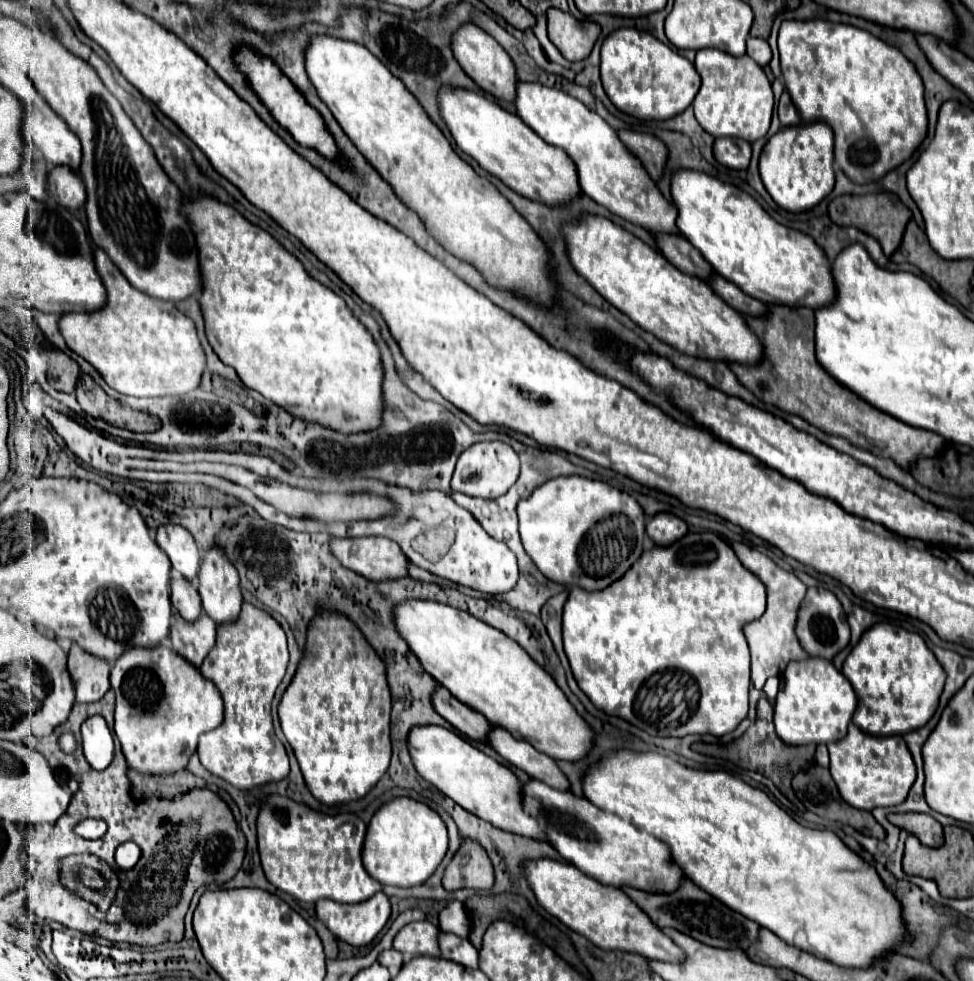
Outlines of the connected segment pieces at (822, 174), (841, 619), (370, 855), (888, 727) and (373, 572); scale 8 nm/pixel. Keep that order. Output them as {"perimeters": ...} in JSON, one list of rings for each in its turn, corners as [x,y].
{"perimeters":[[[[823,121],[783,127],[761,151],[759,173],[771,199],[785,211],[799,213],[821,203],[835,185],[833,173],[833,133]]],[[[809,587],[803,599],[803,605],[799,607],[799,613],[797,613],[795,633],[801,641],[801,647],[807,651],[807,655],[833,659],[849,643],[849,625],[839,599],[827,589]]],[[[395,797],[383,803],[369,821],[363,841],[363,865],[381,885],[421,885],[441,863],[447,853],[447,843],[447,827],[431,807],[411,797]]],[[[875,623],[851,649],[843,663],[843,675],[857,693],[857,711],[853,723],[871,735],[903,735],[923,727],[939,705],[945,673],[919,633]]],[[[361,537],[361,539],[333,539],[331,551],[351,571],[371,579],[403,579],[407,573],[407,555],[401,547],[385,537]]]]}

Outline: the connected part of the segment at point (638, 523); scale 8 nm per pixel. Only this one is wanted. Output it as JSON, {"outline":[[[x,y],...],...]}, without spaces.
{"outline":[[[579,475],[555,477],[519,501],[519,533],[527,555],[545,577],[567,587],[599,591],[625,575],[639,559],[645,539],[641,505],[603,481]]]}

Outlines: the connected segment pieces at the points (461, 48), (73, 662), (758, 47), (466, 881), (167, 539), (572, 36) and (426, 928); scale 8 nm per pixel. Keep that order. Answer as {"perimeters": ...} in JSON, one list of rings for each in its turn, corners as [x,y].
{"perimeters":[[[[469,23],[463,25],[455,37],[453,37],[453,53],[457,57],[457,61],[461,63],[463,71],[487,93],[495,95],[497,99],[505,99],[509,103],[515,101],[515,81],[519,81],[517,77],[517,69],[511,61],[511,57],[507,55],[507,51],[491,37],[487,35],[483,29],[479,29],[477,25]]],[[[71,645],[69,673],[77,689],[79,703],[99,701],[109,691],[109,661],[83,651],[79,645]]],[[[749,37],[747,39],[747,55],[753,57],[761,67],[765,67],[771,61],[771,47],[765,39]]],[[[461,839],[461,845],[445,867],[443,887],[453,891],[457,887],[473,887],[473,889],[491,889],[493,887],[493,865],[485,853],[485,849],[471,839]]],[[[161,525],[157,529],[155,541],[171,559],[173,569],[177,569],[189,581],[193,581],[197,577],[201,555],[195,545],[195,539],[191,537],[191,533],[187,529],[179,527],[179,525]]],[[[549,9],[547,19],[549,19],[549,39],[567,61],[583,61],[585,57],[589,57],[601,33],[599,25],[591,25],[589,29],[581,21],[577,21],[571,13],[563,13],[559,9]]],[[[413,921],[397,933],[393,947],[401,951],[405,957],[417,957],[417,955],[439,957],[441,953],[437,935],[439,927],[435,927],[431,921]]]]}

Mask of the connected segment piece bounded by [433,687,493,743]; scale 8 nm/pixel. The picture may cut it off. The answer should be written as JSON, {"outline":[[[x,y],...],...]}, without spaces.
{"outline":[[[439,687],[433,693],[433,705],[435,705],[437,713],[443,719],[447,719],[459,733],[467,735],[473,741],[487,743],[489,731],[493,729],[491,723],[481,713],[477,713],[471,707],[467,707],[459,699],[455,699],[445,687]]]}

